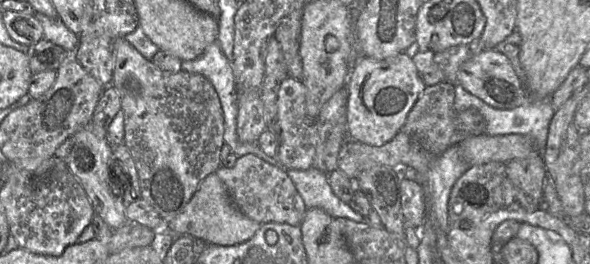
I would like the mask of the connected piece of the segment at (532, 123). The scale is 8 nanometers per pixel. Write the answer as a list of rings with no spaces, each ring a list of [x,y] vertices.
[[[455,84],[455,98],[454,110],[461,112],[469,108],[477,109],[485,119],[486,127],[484,134],[489,136],[519,134],[530,137],[536,146],[537,152],[544,151],[547,137],[549,133],[549,126],[556,110],[551,104],[551,97],[532,98],[528,93],[525,102],[513,109],[498,109],[494,108],[470,92],[466,91],[461,84]]]

